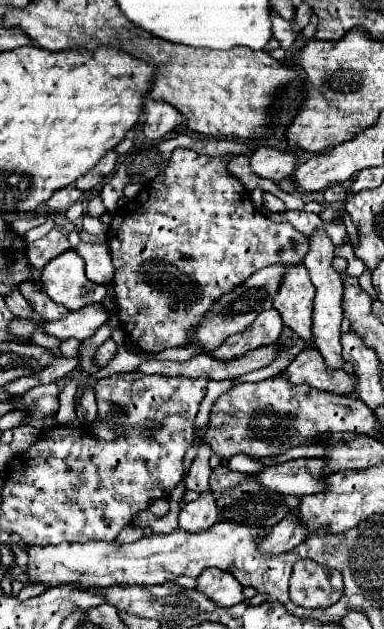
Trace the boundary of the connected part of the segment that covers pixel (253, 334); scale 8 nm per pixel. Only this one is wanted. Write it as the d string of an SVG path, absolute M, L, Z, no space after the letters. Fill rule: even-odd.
M275 308L261 312L253 324L249 324L243 332L227 340L227 344L223 344L219 352L215 352L215 358L231 358L231 356L239 356L243 352L273 344L279 338L281 330L283 330L283 320Z

